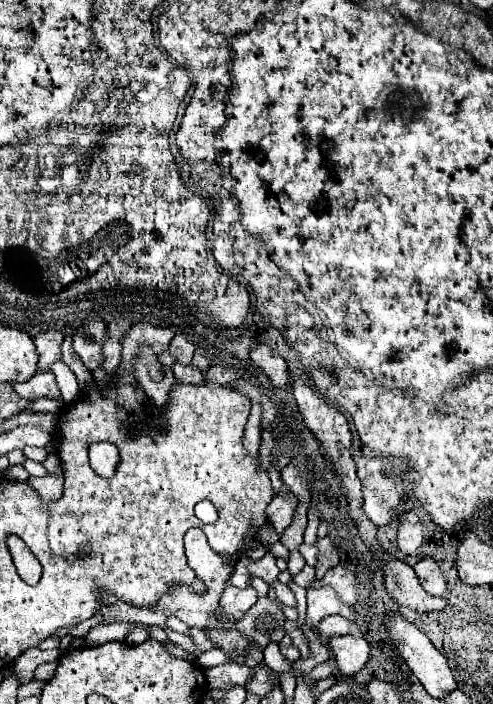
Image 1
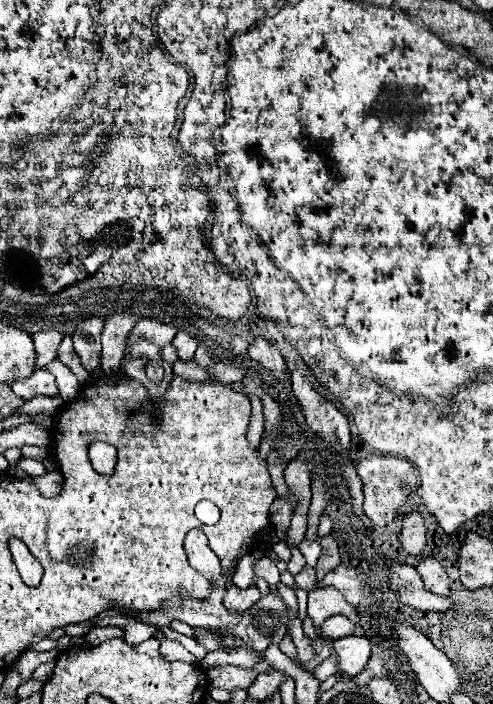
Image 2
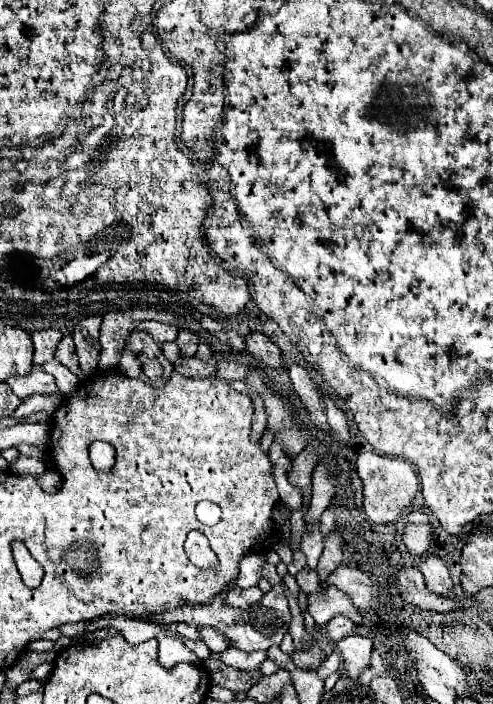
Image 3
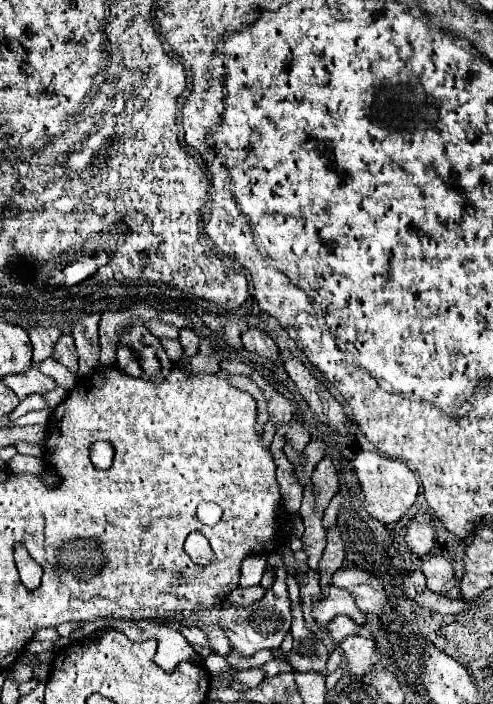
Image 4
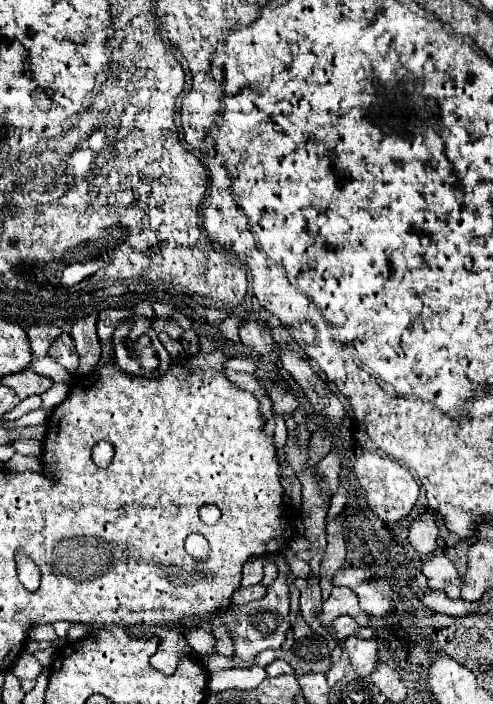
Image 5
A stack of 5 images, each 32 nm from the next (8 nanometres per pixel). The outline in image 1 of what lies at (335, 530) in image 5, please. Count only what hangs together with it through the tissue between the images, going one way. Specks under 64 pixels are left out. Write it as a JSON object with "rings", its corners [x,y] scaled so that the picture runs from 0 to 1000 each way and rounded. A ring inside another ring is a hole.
{"rings":[[[669,764],[641,767],[641,776],[645,776],[645,790],[641,790],[641,801],[637,801],[641,818],[657,818],[673,804],[686,801],[686,784]]]}

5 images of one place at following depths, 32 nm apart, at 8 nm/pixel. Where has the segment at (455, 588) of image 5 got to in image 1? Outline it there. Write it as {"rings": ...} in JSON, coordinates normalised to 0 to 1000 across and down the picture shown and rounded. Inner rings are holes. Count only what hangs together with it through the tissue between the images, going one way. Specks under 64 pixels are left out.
{"rings":[[[864,790],[864,793],[848,795],[848,801],[840,804],[840,810],[844,810],[844,818],[848,818],[856,835],[868,844],[876,844],[876,847],[905,844],[905,821],[901,821],[892,804],[876,793]]]}

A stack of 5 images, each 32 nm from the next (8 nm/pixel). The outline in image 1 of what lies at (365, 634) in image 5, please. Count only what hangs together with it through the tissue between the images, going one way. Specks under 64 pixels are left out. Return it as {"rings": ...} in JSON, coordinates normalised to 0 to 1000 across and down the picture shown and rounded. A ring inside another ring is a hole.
{"rings":[[[665,875],[657,878],[645,889],[641,889],[645,901],[657,903],[657,906],[669,906],[669,903],[698,903],[698,901],[710,901],[710,884],[694,875]]]}

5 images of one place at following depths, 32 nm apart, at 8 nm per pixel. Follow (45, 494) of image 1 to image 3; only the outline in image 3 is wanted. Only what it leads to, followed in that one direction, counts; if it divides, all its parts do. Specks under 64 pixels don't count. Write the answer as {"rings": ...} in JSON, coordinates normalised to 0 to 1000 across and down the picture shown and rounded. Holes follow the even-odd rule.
{"rings":[[[93,668],[85,676],[77,676],[81,693],[85,693],[89,699],[97,699],[97,702],[114,699],[114,696],[122,693],[122,685],[126,685],[126,679],[122,679],[122,673],[110,670],[110,668]]]}

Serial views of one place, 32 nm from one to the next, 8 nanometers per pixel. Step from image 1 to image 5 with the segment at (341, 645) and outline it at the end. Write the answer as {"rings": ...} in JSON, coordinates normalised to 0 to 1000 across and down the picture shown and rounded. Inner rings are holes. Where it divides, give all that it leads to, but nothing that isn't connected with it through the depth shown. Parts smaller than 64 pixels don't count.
{"rings":[[[702,906],[698,909],[698,923],[706,926],[714,952],[726,960],[746,960],[763,952],[763,926],[767,926],[767,912],[763,909],[734,909],[734,906]]]}

